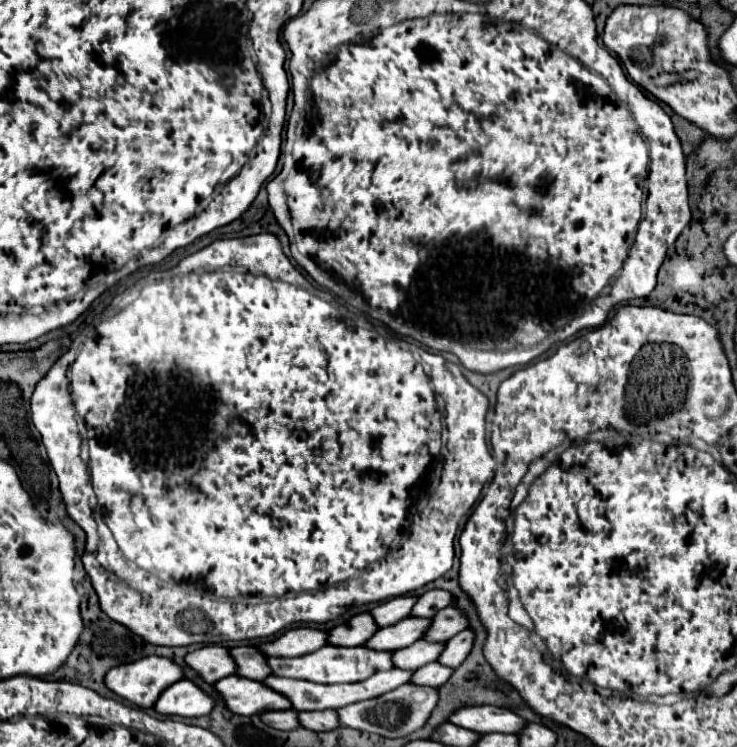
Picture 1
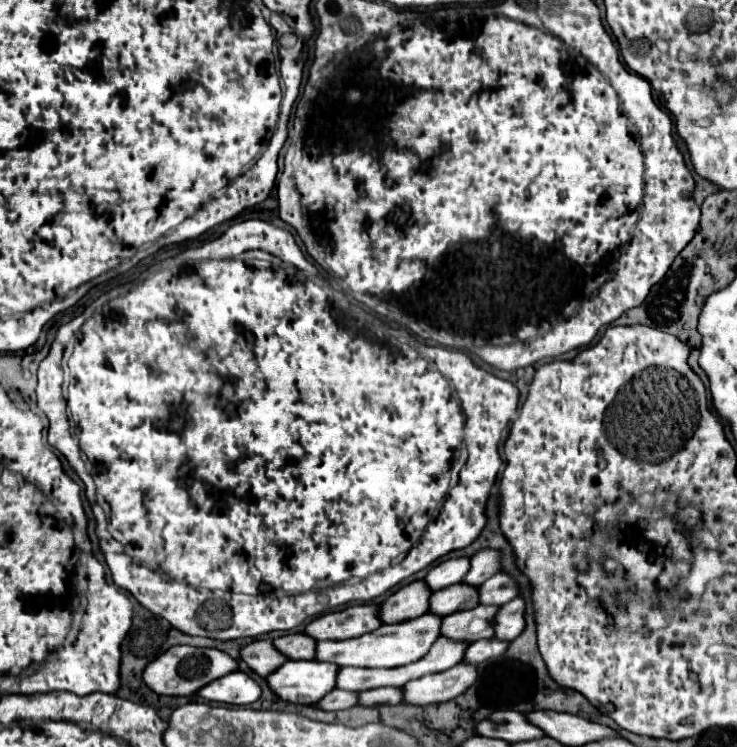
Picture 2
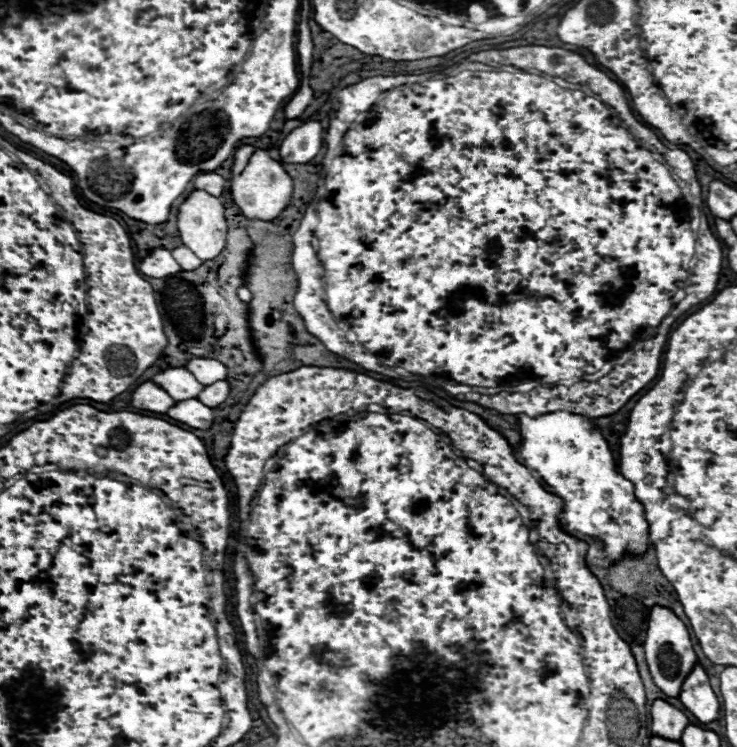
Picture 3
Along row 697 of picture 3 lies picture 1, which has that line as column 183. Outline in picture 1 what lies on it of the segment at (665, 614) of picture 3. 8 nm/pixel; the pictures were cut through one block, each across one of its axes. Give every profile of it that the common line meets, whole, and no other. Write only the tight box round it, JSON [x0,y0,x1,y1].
[106,656,184,708]

